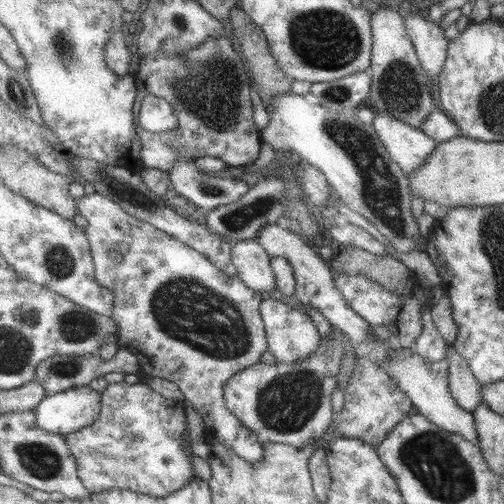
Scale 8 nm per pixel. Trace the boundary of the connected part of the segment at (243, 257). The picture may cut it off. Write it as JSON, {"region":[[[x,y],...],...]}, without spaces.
{"region":[[[255,239],[243,240],[234,245],[232,263],[237,277],[247,284],[251,291],[261,292],[265,298],[278,290],[272,260],[264,246]]]}

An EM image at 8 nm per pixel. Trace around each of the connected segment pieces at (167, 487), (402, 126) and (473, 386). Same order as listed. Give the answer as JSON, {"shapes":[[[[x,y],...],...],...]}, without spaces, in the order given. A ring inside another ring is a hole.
{"shapes":[[[[140,379],[137,384],[127,384],[127,382],[120,382],[118,384],[109,384],[109,387],[102,393],[102,412],[101,416],[95,423],[90,424],[85,428],[66,435],[66,441],[70,444],[70,448],[78,460],[78,473],[81,480],[87,485],[87,488],[92,493],[101,493],[103,491],[111,489],[123,489],[132,490],[141,494],[151,495],[154,497],[163,498],[185,488],[193,479],[195,479],[195,465],[193,465],[193,453],[191,453],[190,447],[183,447],[183,436],[187,434],[189,430],[189,424],[187,424],[187,414],[185,413],[185,407],[183,401],[177,401],[176,399],[163,398],[161,394],[157,394],[151,386],[147,386]]],[[[375,110],[371,125],[379,134],[379,140],[385,143],[387,152],[400,164],[407,176],[415,174],[438,146],[438,142],[423,129],[395,118],[391,112]]],[[[454,344],[447,348],[451,393],[463,408],[471,412],[483,402],[483,388],[475,377],[470,364],[457,352]]]]}

